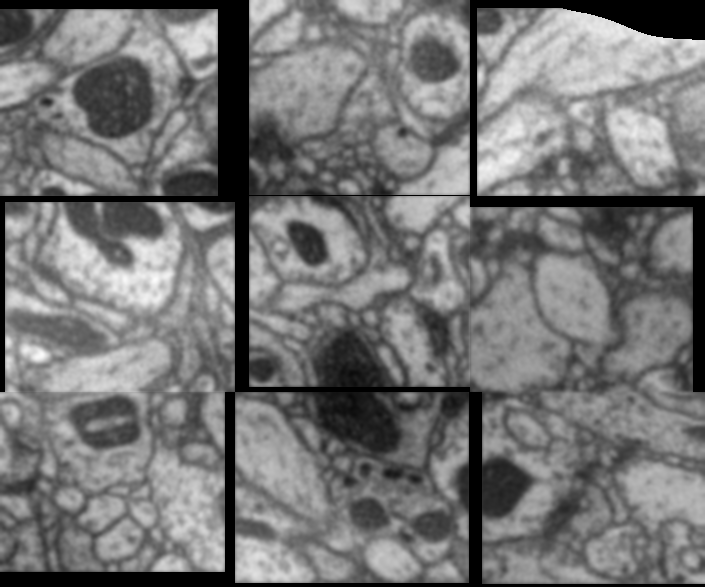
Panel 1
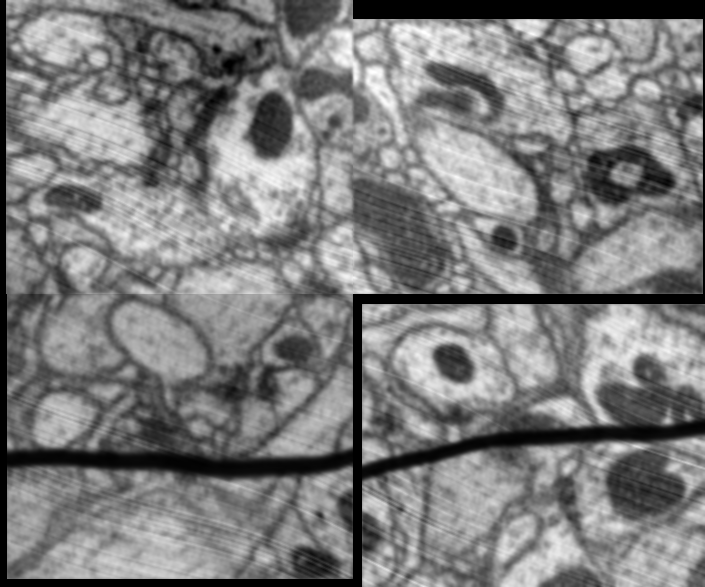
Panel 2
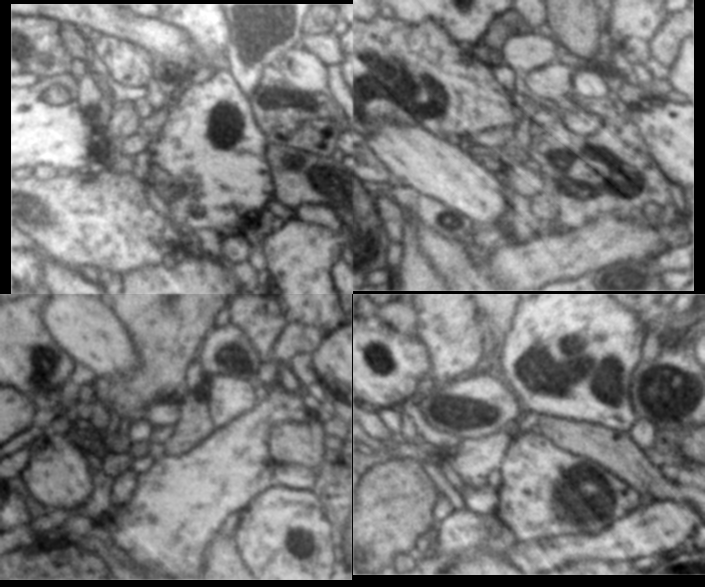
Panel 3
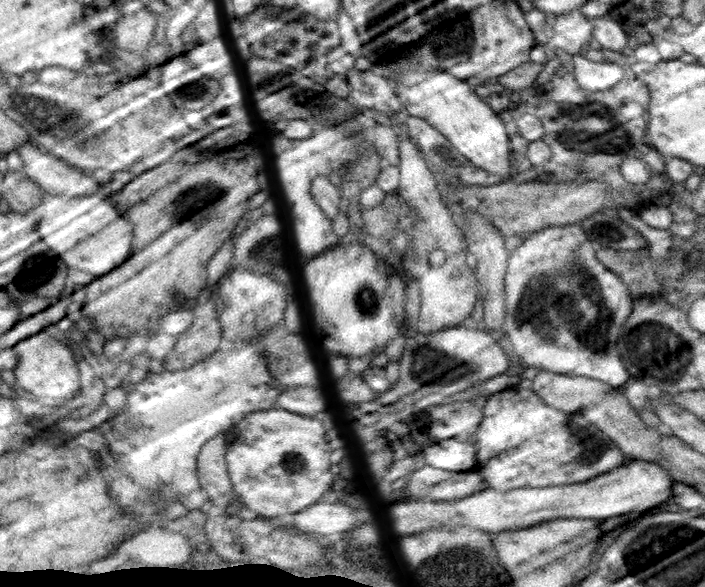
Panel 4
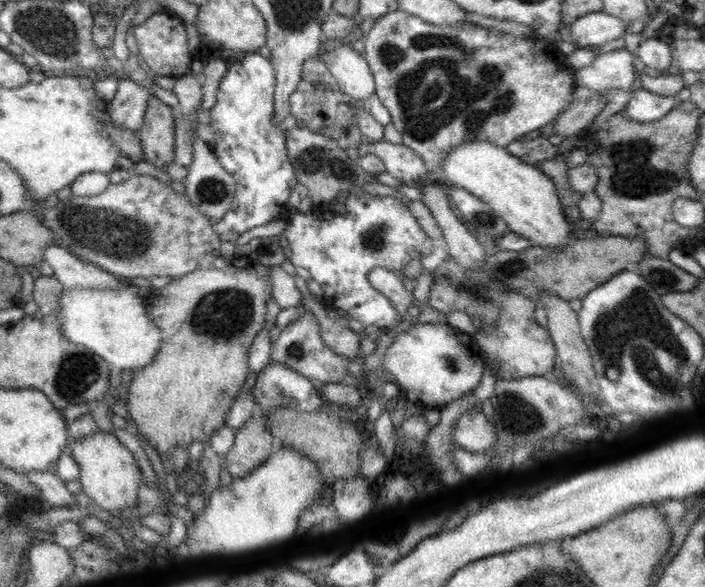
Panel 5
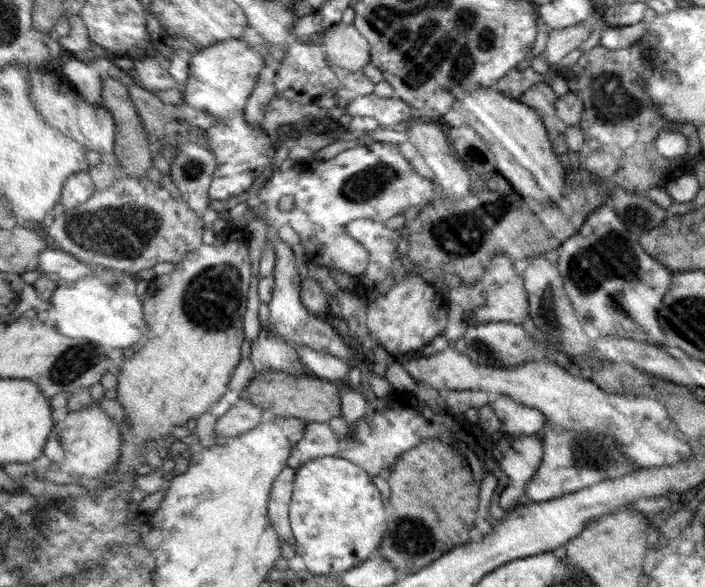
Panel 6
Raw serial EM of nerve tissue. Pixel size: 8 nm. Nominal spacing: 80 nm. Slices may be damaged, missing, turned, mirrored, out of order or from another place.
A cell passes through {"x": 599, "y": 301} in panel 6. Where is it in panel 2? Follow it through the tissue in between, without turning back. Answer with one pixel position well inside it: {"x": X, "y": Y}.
{"x": 643, "y": 385}

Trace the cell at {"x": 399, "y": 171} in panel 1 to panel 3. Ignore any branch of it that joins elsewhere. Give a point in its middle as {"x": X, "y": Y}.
{"x": 298, "y": 443}

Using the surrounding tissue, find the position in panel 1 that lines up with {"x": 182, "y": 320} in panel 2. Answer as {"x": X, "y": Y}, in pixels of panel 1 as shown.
{"x": 562, "y": 328}

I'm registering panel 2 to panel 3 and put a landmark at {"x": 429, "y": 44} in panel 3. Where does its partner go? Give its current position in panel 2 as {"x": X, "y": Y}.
{"x": 490, "y": 48}

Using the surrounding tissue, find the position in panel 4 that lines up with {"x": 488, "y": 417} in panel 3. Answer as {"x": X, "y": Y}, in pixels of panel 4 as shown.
{"x": 478, "y": 374}

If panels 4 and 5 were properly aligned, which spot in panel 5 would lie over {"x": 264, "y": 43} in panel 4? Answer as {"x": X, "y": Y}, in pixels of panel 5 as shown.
{"x": 306, "y": 118}

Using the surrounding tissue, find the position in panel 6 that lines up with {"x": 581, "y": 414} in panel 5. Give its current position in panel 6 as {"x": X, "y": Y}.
{"x": 555, "y": 351}

